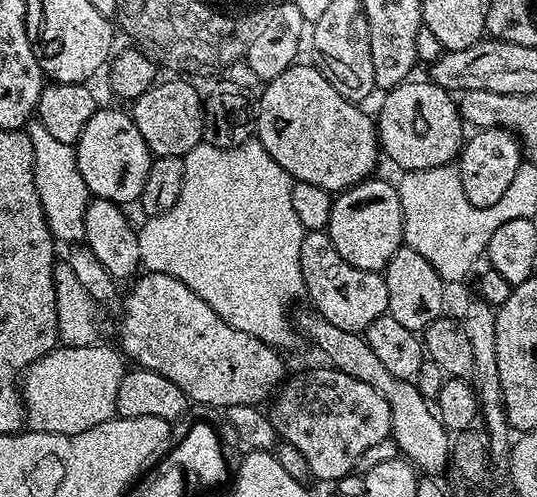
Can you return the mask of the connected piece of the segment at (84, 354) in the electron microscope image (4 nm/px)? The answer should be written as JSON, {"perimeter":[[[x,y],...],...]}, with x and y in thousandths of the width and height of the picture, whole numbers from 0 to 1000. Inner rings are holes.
{"perimeter":[[[110,694],[50,740],[39,763],[39,793],[47,851],[56,865],[142,875],[216,841],[218,781],[225,777],[233,722],[212,696],[184,696],[132,700]]]}

